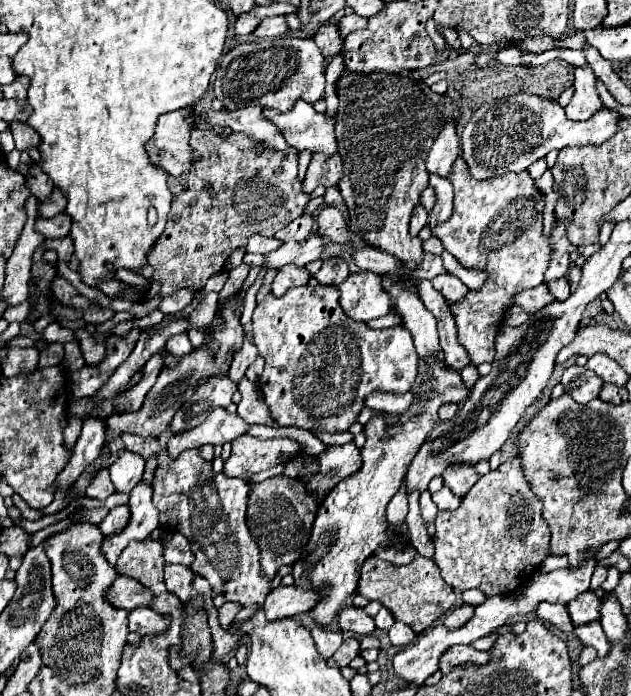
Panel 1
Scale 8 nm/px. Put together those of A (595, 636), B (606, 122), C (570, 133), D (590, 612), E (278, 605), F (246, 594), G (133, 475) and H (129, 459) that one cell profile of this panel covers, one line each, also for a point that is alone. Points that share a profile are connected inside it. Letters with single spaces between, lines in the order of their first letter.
A
B C
D
E
F
G H

